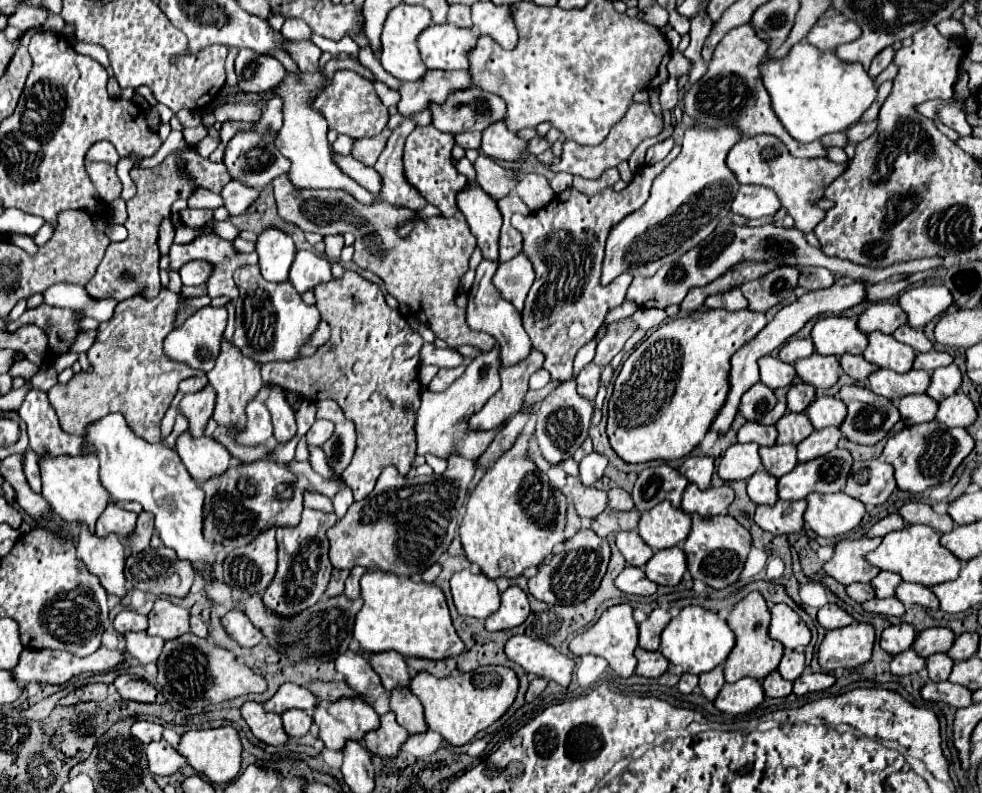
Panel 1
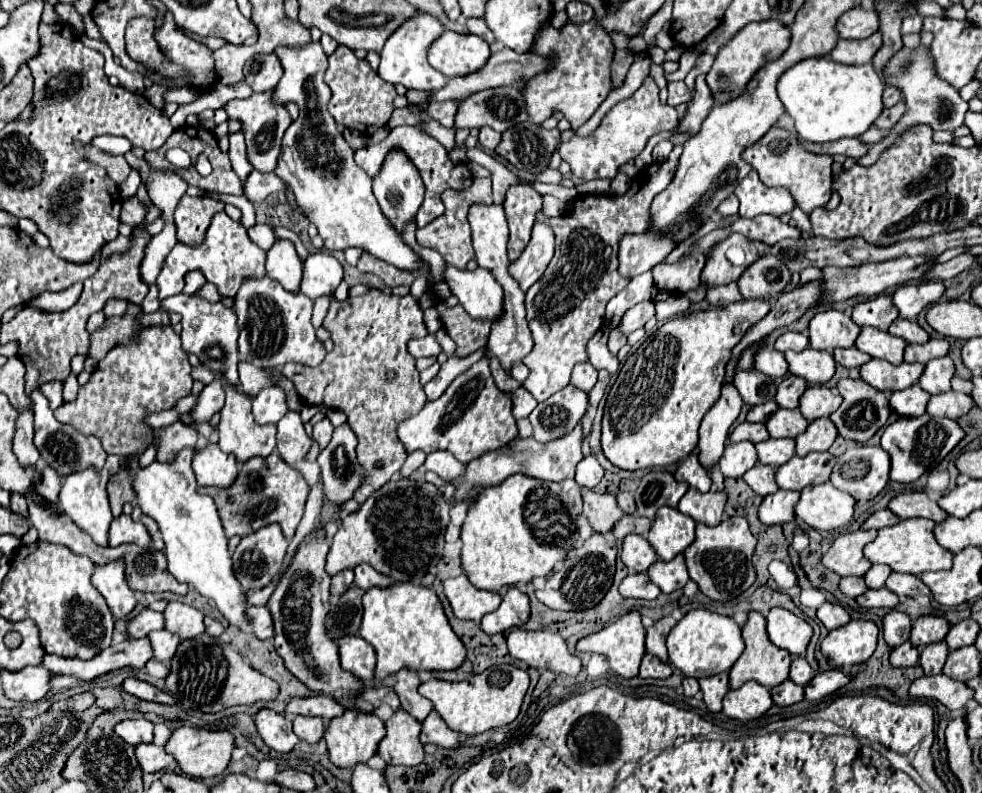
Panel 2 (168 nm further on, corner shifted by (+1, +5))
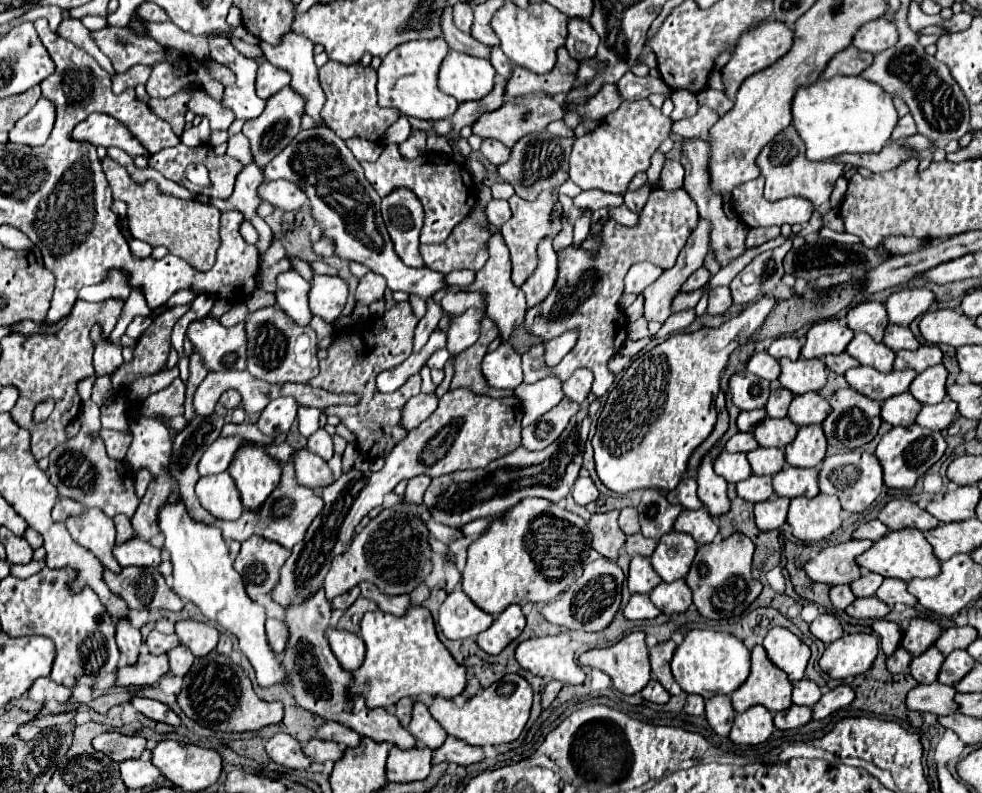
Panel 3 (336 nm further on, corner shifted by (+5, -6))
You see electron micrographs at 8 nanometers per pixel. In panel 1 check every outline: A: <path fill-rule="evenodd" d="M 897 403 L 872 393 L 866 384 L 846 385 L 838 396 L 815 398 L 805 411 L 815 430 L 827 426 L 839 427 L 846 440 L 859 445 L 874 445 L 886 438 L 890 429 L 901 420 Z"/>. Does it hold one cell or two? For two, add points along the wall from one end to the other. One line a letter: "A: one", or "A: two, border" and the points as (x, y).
A: two, border (838, 395), (846, 406), (846, 412), (839, 426)

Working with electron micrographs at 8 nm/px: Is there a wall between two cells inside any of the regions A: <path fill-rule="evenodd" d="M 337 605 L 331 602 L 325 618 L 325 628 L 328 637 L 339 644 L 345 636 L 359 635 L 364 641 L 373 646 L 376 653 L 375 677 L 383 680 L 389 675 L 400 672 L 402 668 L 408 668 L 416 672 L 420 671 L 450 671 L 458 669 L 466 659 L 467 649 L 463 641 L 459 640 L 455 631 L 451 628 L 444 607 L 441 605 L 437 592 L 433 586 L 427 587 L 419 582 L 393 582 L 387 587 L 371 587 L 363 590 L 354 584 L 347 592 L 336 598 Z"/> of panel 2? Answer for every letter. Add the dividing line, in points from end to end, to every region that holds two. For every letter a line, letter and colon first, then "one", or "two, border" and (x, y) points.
A: two, border (365, 590), (361, 597), (362, 615), (358, 633)

